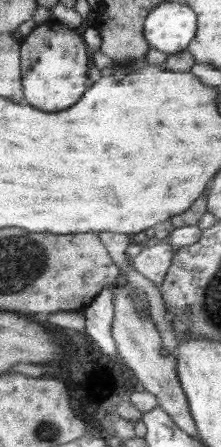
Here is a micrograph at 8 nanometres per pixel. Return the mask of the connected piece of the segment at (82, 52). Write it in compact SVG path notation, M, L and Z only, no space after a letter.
M56 19L37 24L21 42L21 82L24 103L42 111L62 111L76 103L87 90L86 71L91 53L83 37Z

